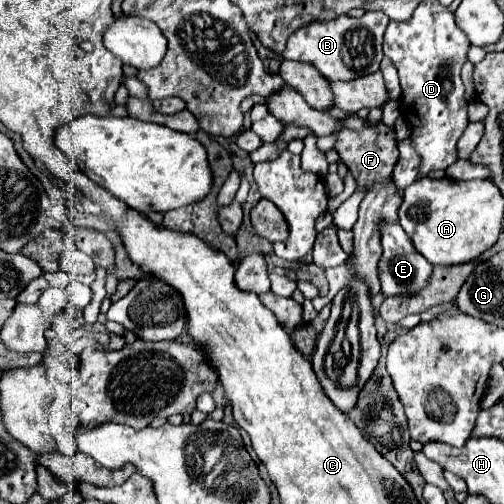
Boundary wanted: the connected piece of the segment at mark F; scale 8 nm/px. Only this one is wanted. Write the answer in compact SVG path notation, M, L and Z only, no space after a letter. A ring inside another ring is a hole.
M349 114L347 118L339 120L339 128L333 132L333 136L337 138L335 152L353 174L357 190L369 192L375 184L387 184L391 180L391 172L399 160L397 136L391 126L387 126L383 120L373 124L369 120L361 120L357 114Z

